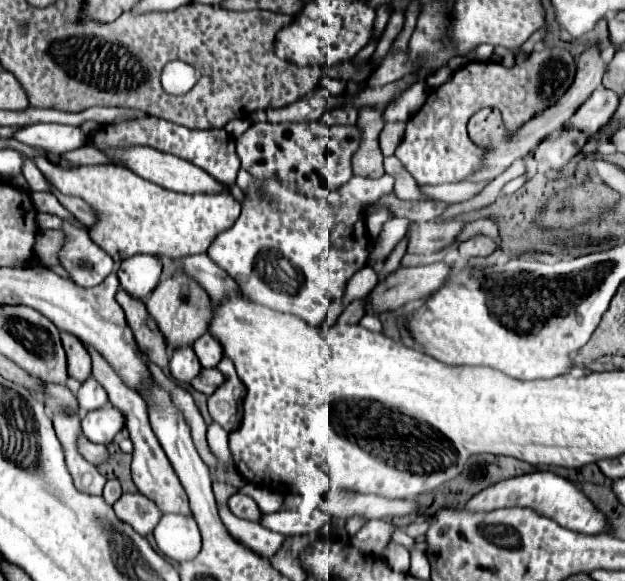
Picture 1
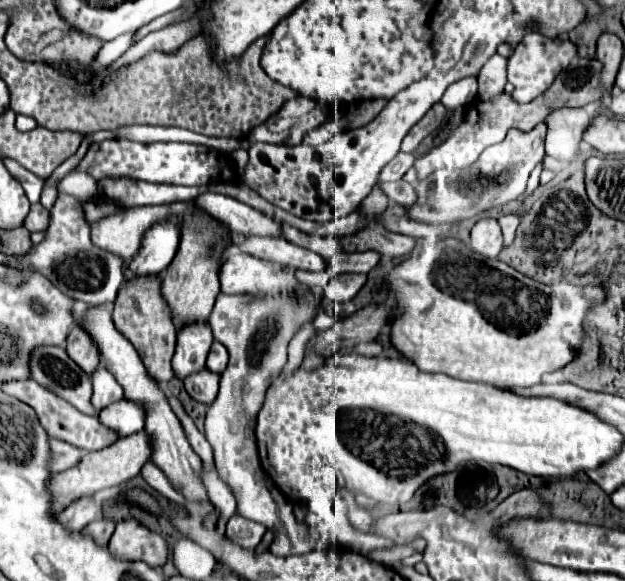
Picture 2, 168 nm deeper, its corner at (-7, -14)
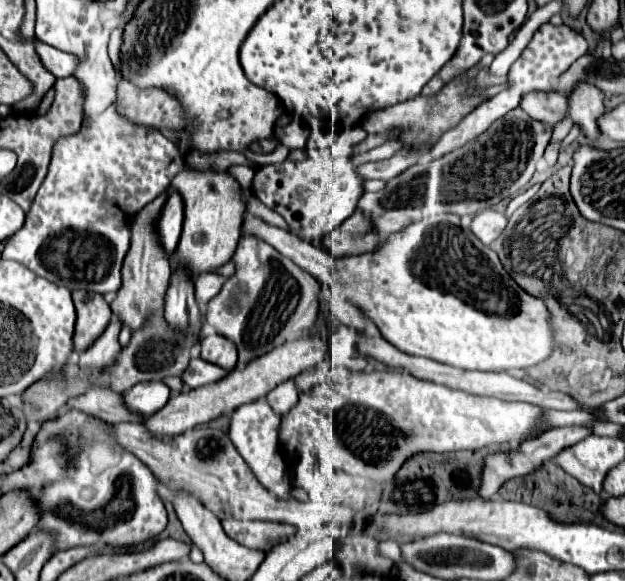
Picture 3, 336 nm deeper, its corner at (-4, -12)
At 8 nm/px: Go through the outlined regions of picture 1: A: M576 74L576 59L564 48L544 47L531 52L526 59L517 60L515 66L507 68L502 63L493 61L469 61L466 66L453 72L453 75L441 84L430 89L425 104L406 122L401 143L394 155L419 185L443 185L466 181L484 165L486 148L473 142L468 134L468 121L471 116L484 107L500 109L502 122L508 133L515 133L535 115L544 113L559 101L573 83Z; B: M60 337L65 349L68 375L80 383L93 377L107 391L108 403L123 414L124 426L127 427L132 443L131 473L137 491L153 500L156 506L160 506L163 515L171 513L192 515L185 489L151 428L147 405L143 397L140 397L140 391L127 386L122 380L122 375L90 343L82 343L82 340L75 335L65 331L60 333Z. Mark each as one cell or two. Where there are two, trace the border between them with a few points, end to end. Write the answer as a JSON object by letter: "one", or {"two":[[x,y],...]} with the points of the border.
{"A":"one","B":{"two":[[84,343],[83,347],[90,358],[92,376]]}}

